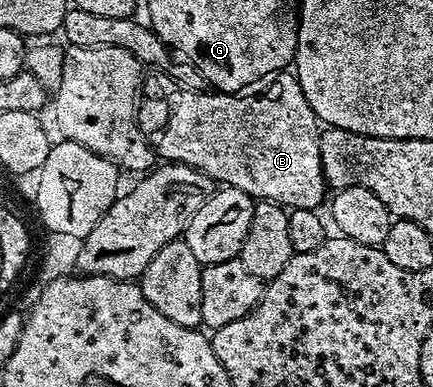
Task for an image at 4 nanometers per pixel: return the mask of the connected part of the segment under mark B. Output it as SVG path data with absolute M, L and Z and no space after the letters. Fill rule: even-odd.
M167 72L154 73L147 73L142 80L138 126L159 159L182 162L204 172L223 187L231 186L250 198L276 202L290 210L318 210L321 202L323 205L327 201L328 187L322 177L320 160L320 123L293 73L279 73L269 83L271 86L255 98L250 92L224 94L190 90Z

